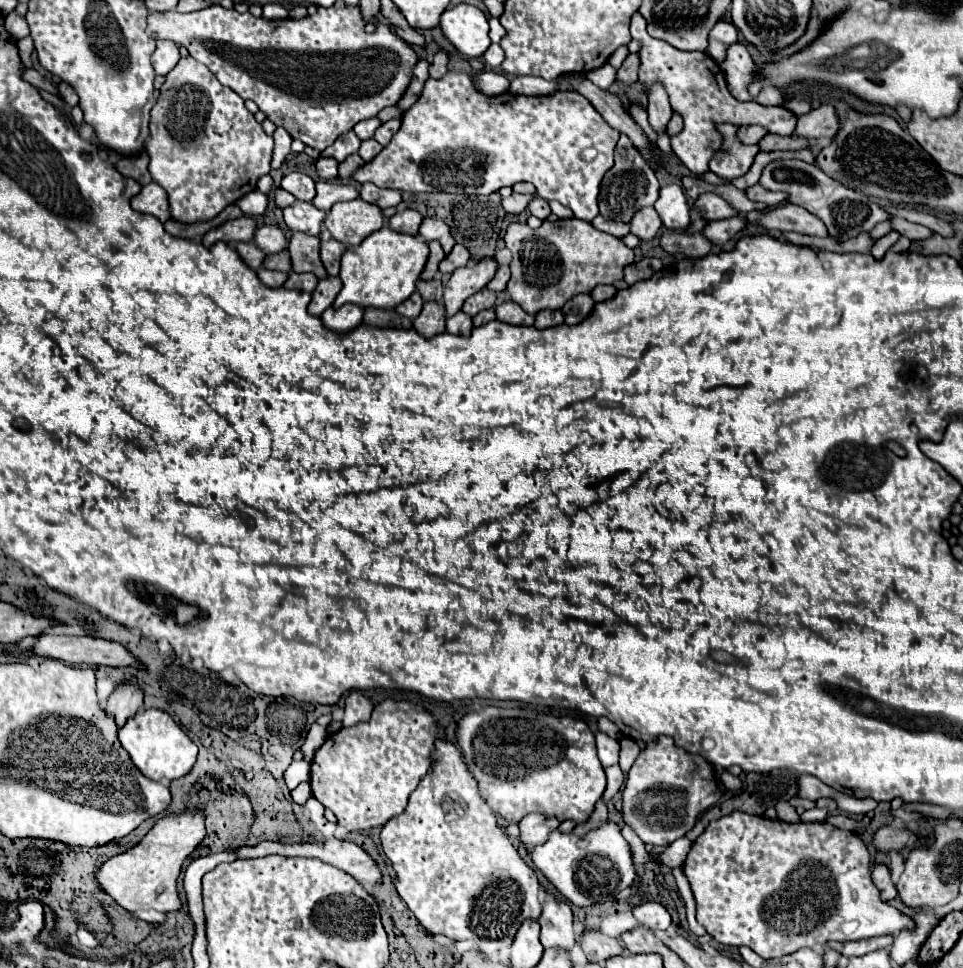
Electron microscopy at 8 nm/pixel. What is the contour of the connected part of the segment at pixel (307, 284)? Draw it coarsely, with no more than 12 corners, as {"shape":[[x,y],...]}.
{"shape":[[290,272],[284,288],[312,292],[316,288],[314,274]]}

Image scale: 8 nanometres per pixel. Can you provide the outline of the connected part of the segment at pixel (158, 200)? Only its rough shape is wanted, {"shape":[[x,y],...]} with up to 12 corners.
{"shape":[[156,182],[142,186],[132,208],[162,222],[170,218],[166,192]]}

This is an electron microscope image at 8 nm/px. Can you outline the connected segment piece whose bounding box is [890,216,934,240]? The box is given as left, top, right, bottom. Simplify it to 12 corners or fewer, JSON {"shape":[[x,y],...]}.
{"shape":[[892,216],[894,230],[910,240],[926,240],[934,234],[922,224]]}

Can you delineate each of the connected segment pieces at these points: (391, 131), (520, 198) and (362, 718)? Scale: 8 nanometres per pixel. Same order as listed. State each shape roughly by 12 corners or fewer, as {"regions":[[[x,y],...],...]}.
{"regions":[[[398,118],[384,122],[374,138],[386,146],[398,132]],[[512,194],[502,198],[502,208],[508,214],[526,210],[532,194]],[[350,692],[344,706],[344,726],[366,722],[372,702]]]}

